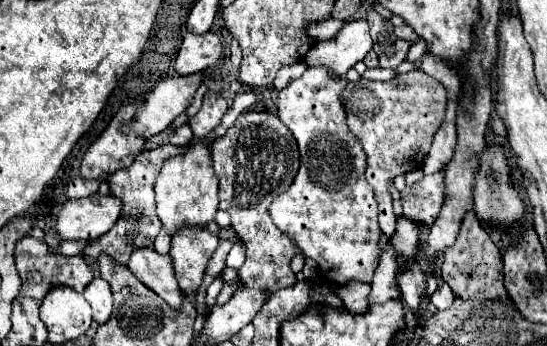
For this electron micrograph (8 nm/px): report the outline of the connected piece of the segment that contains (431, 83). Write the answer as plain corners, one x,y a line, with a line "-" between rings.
419,69
399,75
395,81
361,79
359,83
349,83
345,89
345,107
349,129
357,135
367,153
365,179
375,191
379,227
389,237
395,231
395,213
391,209
387,185
393,177
423,165
423,157
429,153
433,135
445,119
447,91
435,77

